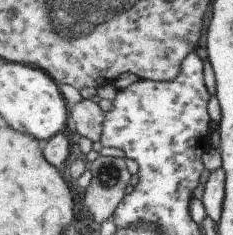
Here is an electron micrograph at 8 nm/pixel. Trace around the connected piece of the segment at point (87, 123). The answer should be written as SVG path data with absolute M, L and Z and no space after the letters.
M81 98L79 102L68 107L69 119L73 121L73 129L76 133L92 143L99 141L104 113L101 112L97 103Z

